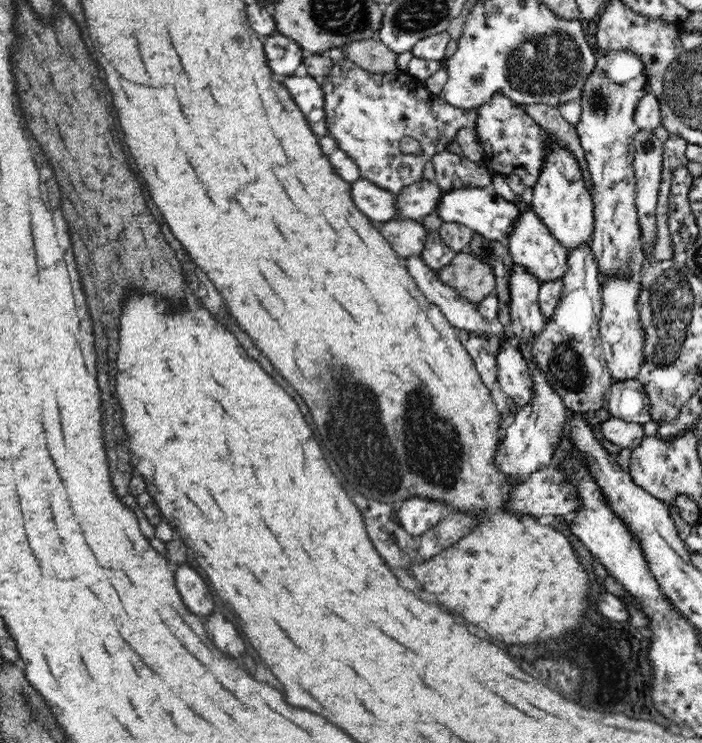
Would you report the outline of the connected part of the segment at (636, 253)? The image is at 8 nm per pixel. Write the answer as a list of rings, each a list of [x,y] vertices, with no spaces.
[[[614,51],[606,53],[602,58],[596,61],[596,68],[588,75],[586,82],[584,83],[583,90],[579,96],[579,103],[581,106],[581,115],[579,116],[579,121],[575,124],[576,132],[578,138],[580,139],[580,144],[582,150],[584,150],[584,156],[586,158],[588,170],[590,172],[592,180],[592,198],[593,198],[593,208],[595,213],[595,223],[593,228],[593,233],[591,236],[591,249],[596,260],[597,266],[599,267],[600,282],[608,282],[610,279],[620,278],[623,276],[625,279],[630,277],[640,278],[643,273],[644,268],[647,265],[647,254],[644,253],[644,242],[641,236],[641,230],[639,225],[639,220],[637,217],[637,206],[636,206],[636,187],[634,178],[634,134],[639,130],[635,125],[634,114],[636,112],[636,106],[640,102],[640,98],[644,96],[644,90],[648,87],[648,75],[644,68],[644,63],[639,59],[638,56],[634,55],[632,52],[626,51]]]

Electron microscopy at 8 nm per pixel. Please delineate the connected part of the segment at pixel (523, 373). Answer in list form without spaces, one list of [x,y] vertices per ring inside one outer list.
[[[510,340],[500,343],[496,357],[497,382],[502,391],[512,398],[517,410],[528,404],[534,394],[533,378],[528,371],[524,355]]]

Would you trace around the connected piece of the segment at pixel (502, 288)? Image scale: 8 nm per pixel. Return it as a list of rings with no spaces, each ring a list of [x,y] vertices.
[[[476,232],[473,233],[469,245],[470,253],[492,269],[496,277],[494,294],[500,298],[500,302],[506,302],[511,294],[510,276],[512,276],[512,266],[514,266],[508,246],[502,241],[486,239]]]

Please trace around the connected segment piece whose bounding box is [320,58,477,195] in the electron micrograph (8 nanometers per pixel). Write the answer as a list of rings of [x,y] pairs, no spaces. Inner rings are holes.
[[[346,58],[332,65],[330,74],[323,78],[320,85],[324,91],[328,134],[355,161],[362,179],[369,180],[394,195],[404,187],[423,179],[424,166],[432,160],[433,155],[453,147],[456,133],[460,128],[475,128],[477,111],[474,108],[456,108],[456,105],[448,104],[440,95],[432,94],[425,87],[425,81],[407,72],[371,73]],[[404,136],[418,140],[423,151],[416,155],[404,154],[400,149],[400,140]]]

